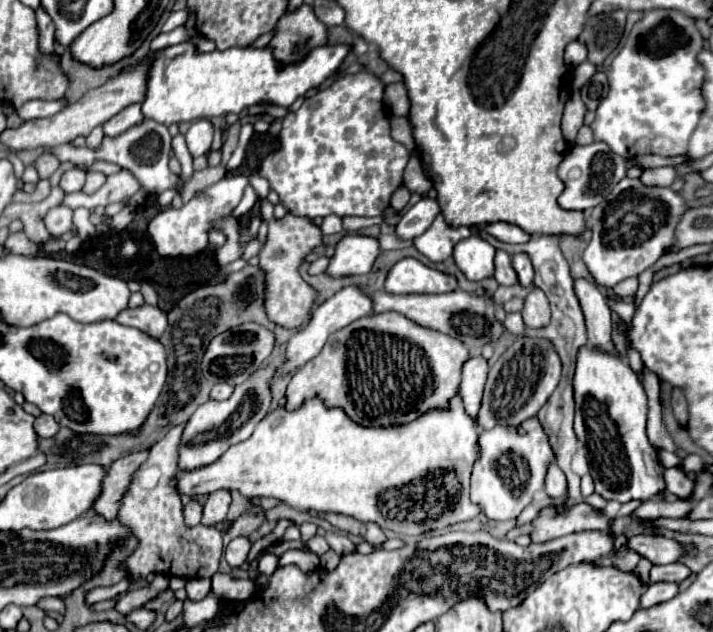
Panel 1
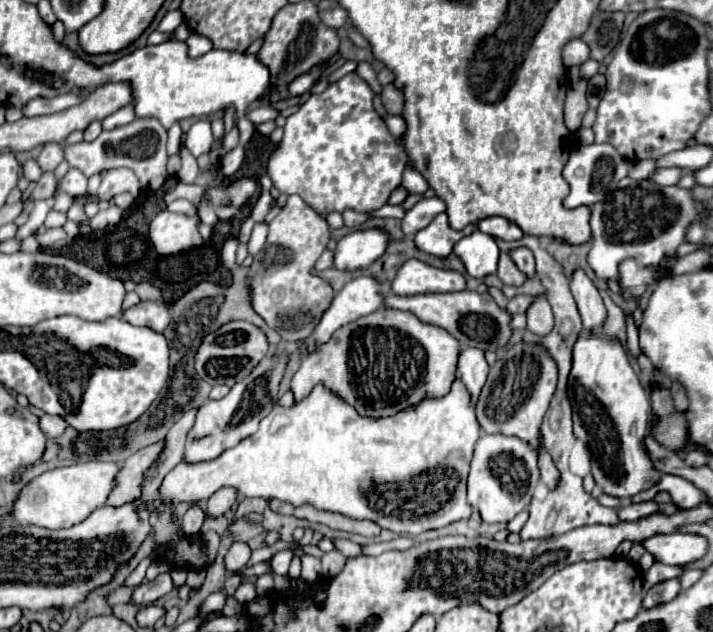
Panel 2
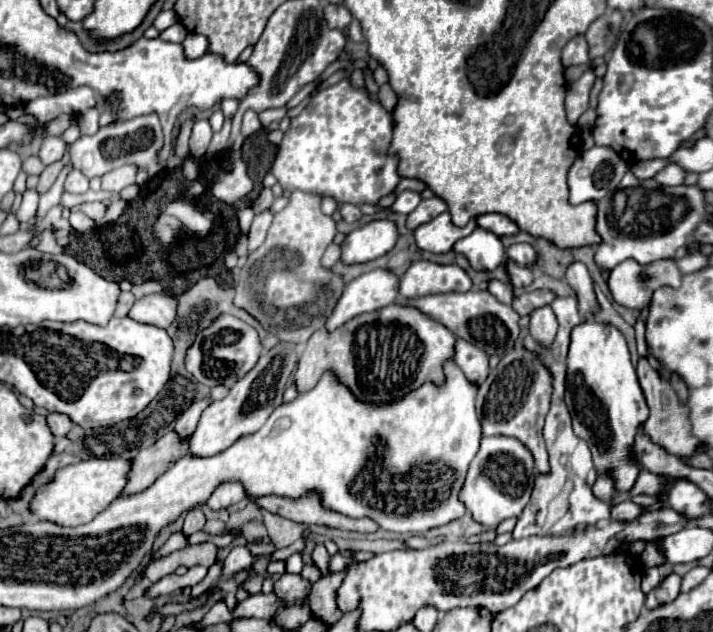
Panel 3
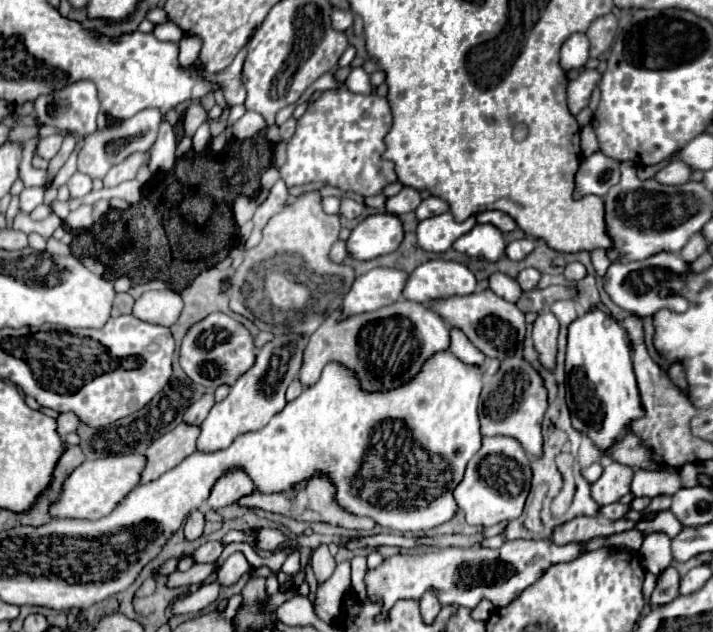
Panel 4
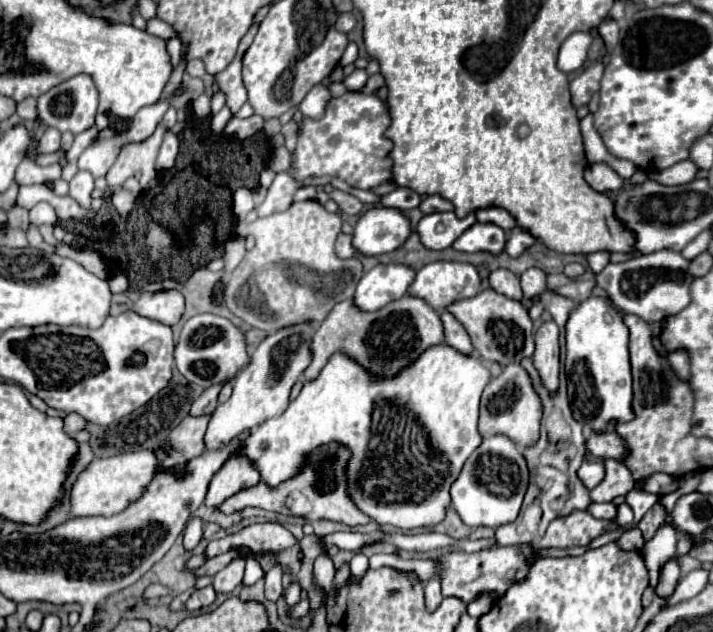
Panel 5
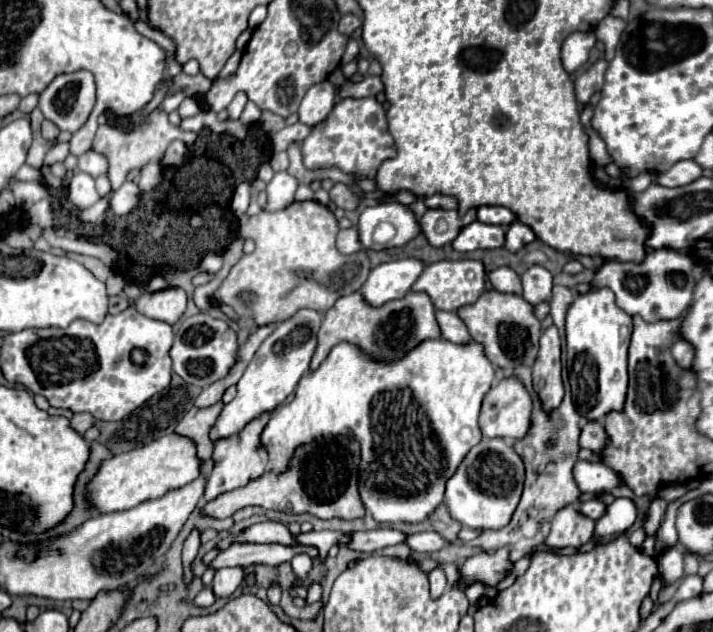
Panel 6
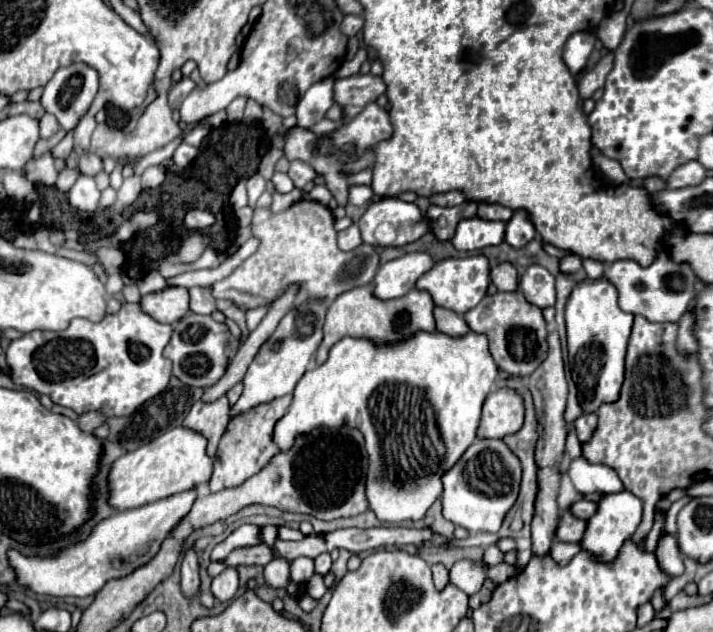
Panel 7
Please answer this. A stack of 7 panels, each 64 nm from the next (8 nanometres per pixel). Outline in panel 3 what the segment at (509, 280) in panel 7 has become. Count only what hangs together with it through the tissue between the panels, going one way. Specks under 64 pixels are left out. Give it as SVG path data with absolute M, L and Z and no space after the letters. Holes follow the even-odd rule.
M490 280L488 290L504 304L510 304L514 300L514 288L510 282L500 282L500 280Z

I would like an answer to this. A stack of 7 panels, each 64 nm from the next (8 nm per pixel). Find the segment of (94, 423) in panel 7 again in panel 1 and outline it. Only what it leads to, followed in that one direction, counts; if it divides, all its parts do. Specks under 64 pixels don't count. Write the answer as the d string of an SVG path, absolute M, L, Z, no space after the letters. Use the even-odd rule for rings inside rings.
M42 414L42 416L36 418L34 428L36 428L36 434L38 434L40 438L52 438L52 436L56 436L56 432L60 432L62 426L54 420L54 416Z

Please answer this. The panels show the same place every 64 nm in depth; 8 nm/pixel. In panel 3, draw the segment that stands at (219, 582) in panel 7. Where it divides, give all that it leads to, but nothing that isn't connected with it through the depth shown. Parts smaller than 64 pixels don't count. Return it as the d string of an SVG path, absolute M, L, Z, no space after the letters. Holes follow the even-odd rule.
M234 546L230 550L230 554L226 556L226 560L224 560L222 576L230 578L230 576L234 576L238 572L244 572L244 570L248 570L252 566L252 562L254 562L254 558L252 558L252 554L250 554L250 550L246 546Z

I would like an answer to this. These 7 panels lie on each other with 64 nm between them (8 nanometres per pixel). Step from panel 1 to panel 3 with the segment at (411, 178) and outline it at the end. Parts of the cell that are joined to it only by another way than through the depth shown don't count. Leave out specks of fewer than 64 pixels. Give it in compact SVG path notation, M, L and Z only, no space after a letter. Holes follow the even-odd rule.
M402 178L400 184L396 186L394 194L400 194L402 190L416 190L416 192L422 192L424 190L424 184L418 182L418 180L410 180L410 178Z

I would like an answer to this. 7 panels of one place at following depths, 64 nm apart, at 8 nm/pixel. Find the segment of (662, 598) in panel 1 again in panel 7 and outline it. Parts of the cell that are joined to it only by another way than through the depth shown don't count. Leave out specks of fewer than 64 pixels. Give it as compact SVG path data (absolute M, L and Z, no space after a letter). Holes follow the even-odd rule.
M668 532L660 534L658 546L656 546L656 558L660 568L672 578L672 576L680 576L684 572L684 564L682 564L682 554L678 550L676 538Z

